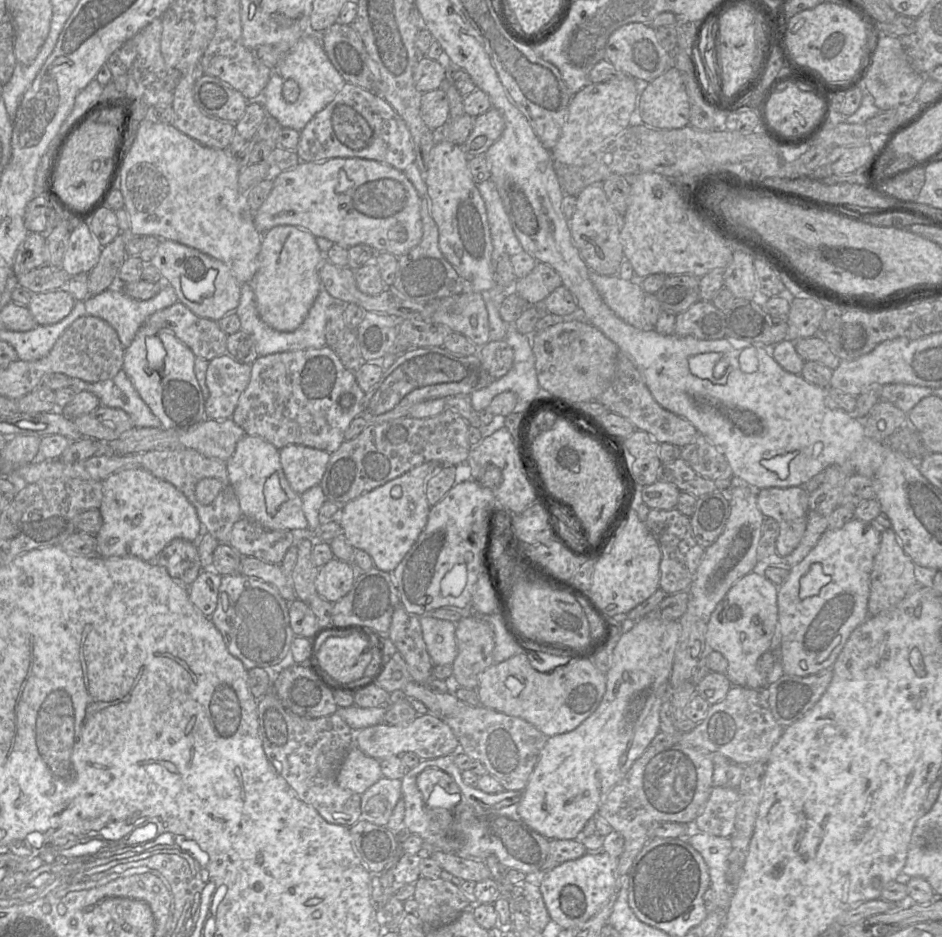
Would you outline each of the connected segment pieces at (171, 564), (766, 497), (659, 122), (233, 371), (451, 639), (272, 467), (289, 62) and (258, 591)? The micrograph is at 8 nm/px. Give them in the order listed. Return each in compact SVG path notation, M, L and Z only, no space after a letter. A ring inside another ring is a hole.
M181 538L172 540L154 562L165 568L170 577L184 586L190 586L202 570L197 542Z
M771 487L756 491L756 501L764 517L773 518L779 525L776 539L776 550L779 555L786 556L799 545L807 526L809 494L804 487L779 488Z
M671 66L664 74L651 82L637 82L642 85L641 94L636 99L636 108L638 108L642 124L658 129L679 129L689 125L688 95L678 69Z
M228 353L208 363L206 385L209 397L205 400L207 419L226 420L232 417L241 394L248 386L251 365L240 363Z
M429 616L419 618L423 640L433 666L452 665L458 653L455 623Z
M244 435L236 444L233 455L226 461L229 481L238 498L243 517L253 520L268 530L290 530L298 539L316 543L329 543L317 539L308 529L300 495L295 493L283 473L279 450L268 441Z
M308 32L295 44L275 71L271 74L260 101L267 115L274 117L282 127L299 132L334 99L346 83L329 60L320 36L313 32ZM287 79L296 81L300 88L299 96L293 103L288 103L282 96L282 86Z
M242 574L221 576L218 589L217 607L210 619L221 633L228 651L238 658L247 670L263 668L268 671L281 670L279 663L290 651L291 643L296 635L290 626L289 602L284 600L272 584L259 578Z

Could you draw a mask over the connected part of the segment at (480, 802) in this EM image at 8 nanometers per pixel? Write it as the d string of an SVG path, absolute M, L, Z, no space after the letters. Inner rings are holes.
M448 754L421 760L415 767L408 769L401 779L401 797L405 802L405 834L420 836L428 849L446 847L449 838L459 839L461 847L454 853L461 857L484 861L489 855L495 855L509 869L519 870L526 875L540 871L549 851L550 839L532 829L520 817L518 805L523 790L504 790L489 794L470 787L462 780L461 770L454 763L454 756L455 754ZM428 767L445 771L459 787L461 799L450 811L430 808L424 801L417 787L417 776Z

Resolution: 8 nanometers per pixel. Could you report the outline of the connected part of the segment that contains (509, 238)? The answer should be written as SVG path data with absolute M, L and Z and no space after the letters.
M492 180L477 184L484 200L491 233L493 250L491 261L495 264L503 255L513 256L523 251L516 237L502 200Z

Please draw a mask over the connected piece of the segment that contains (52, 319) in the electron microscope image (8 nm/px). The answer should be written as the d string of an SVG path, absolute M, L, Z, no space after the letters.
M58 289L34 294L27 307L38 325L51 325L67 317L75 304L69 292Z

